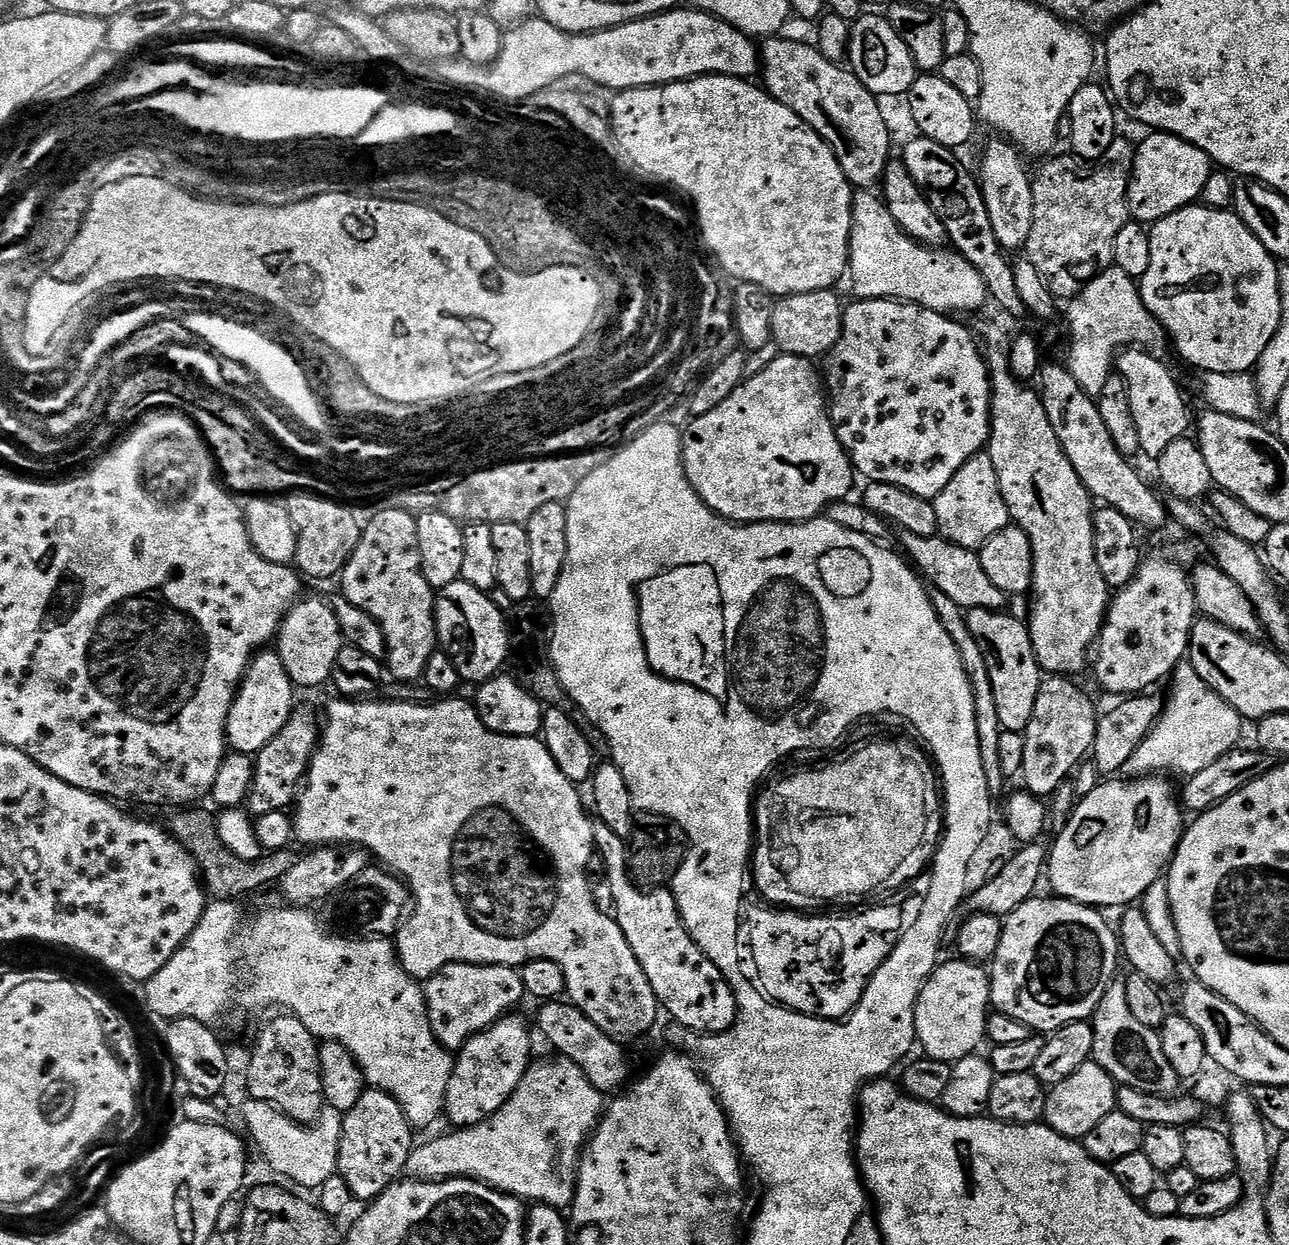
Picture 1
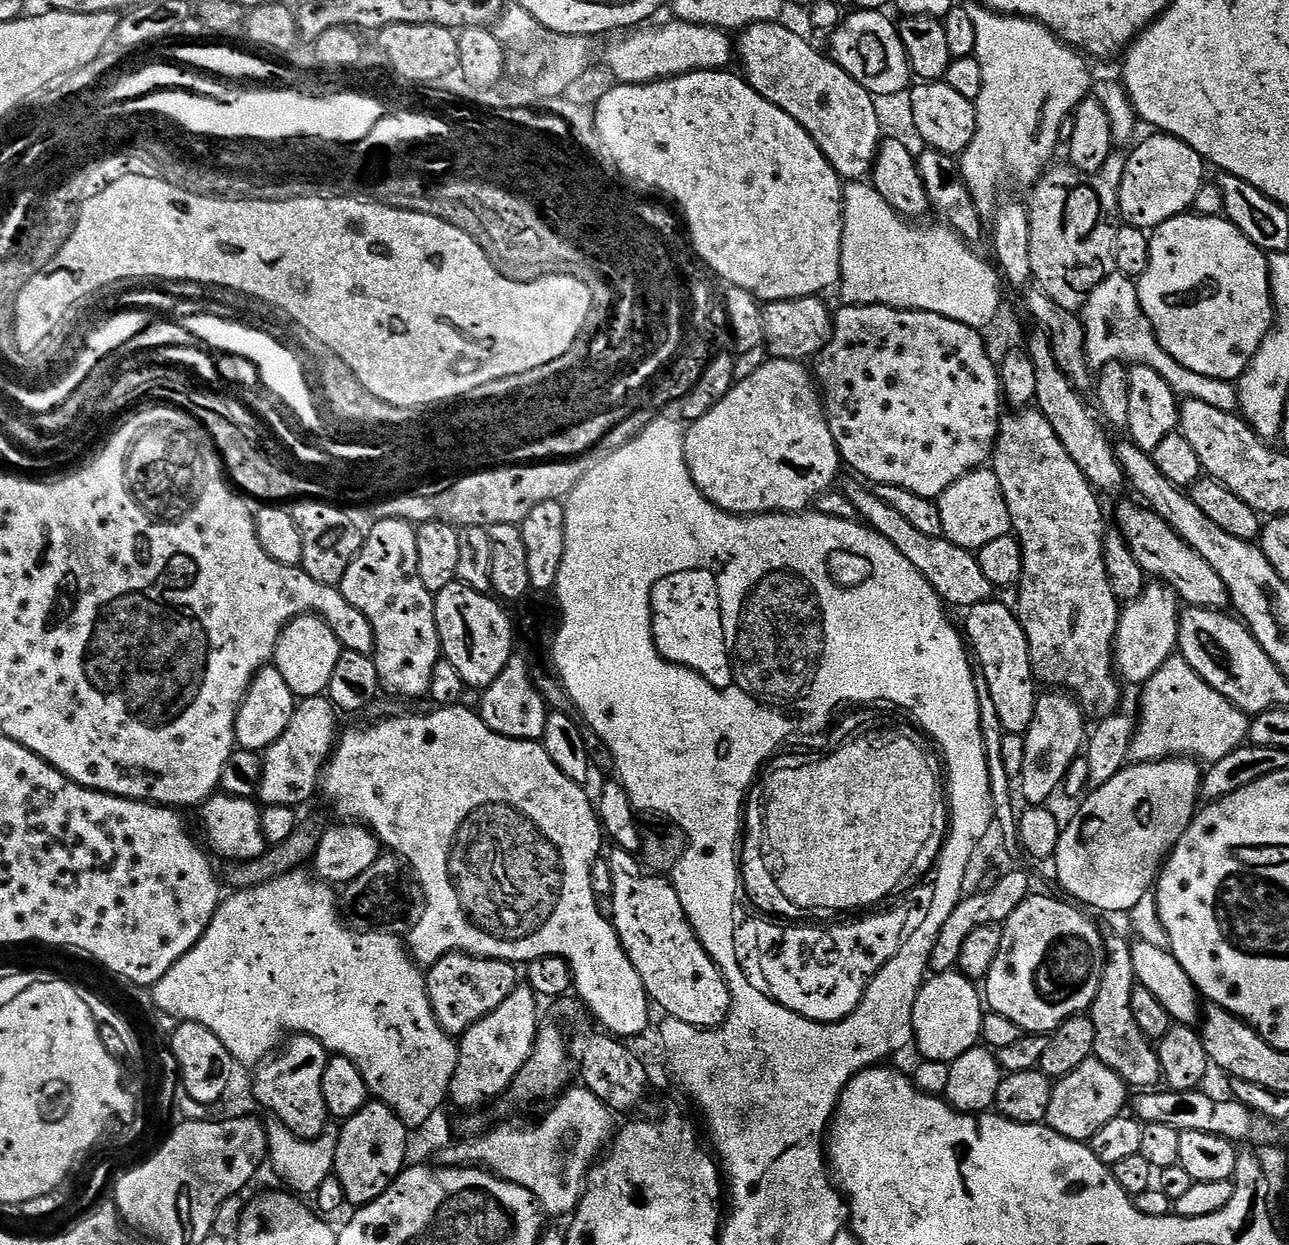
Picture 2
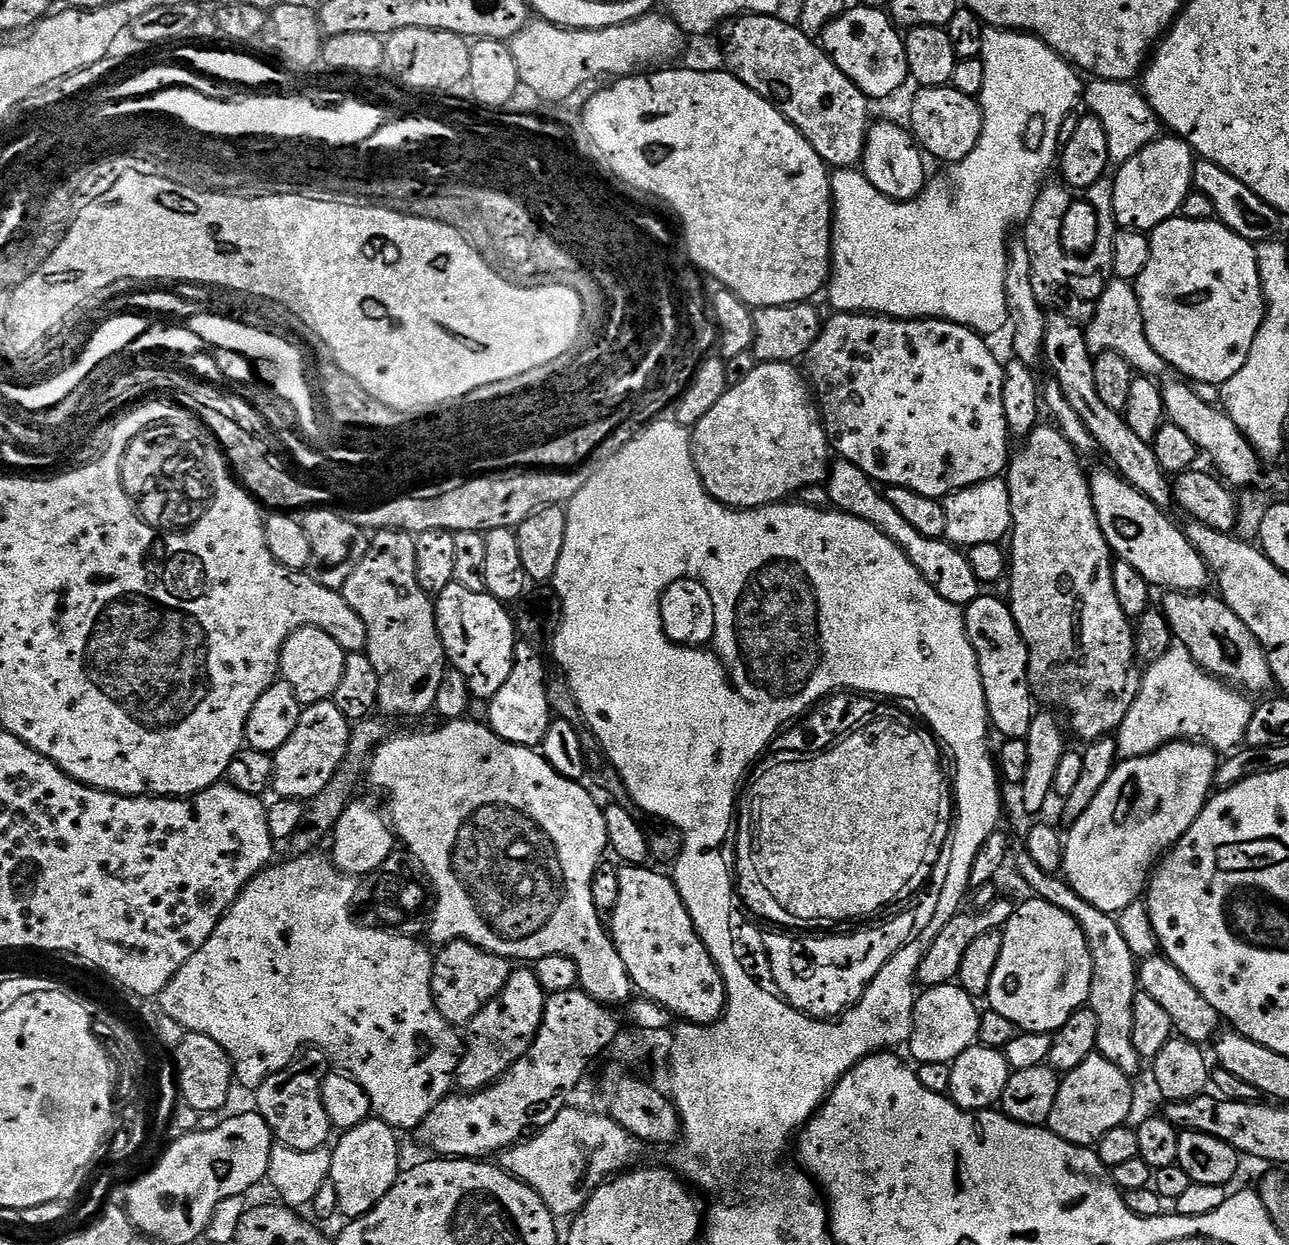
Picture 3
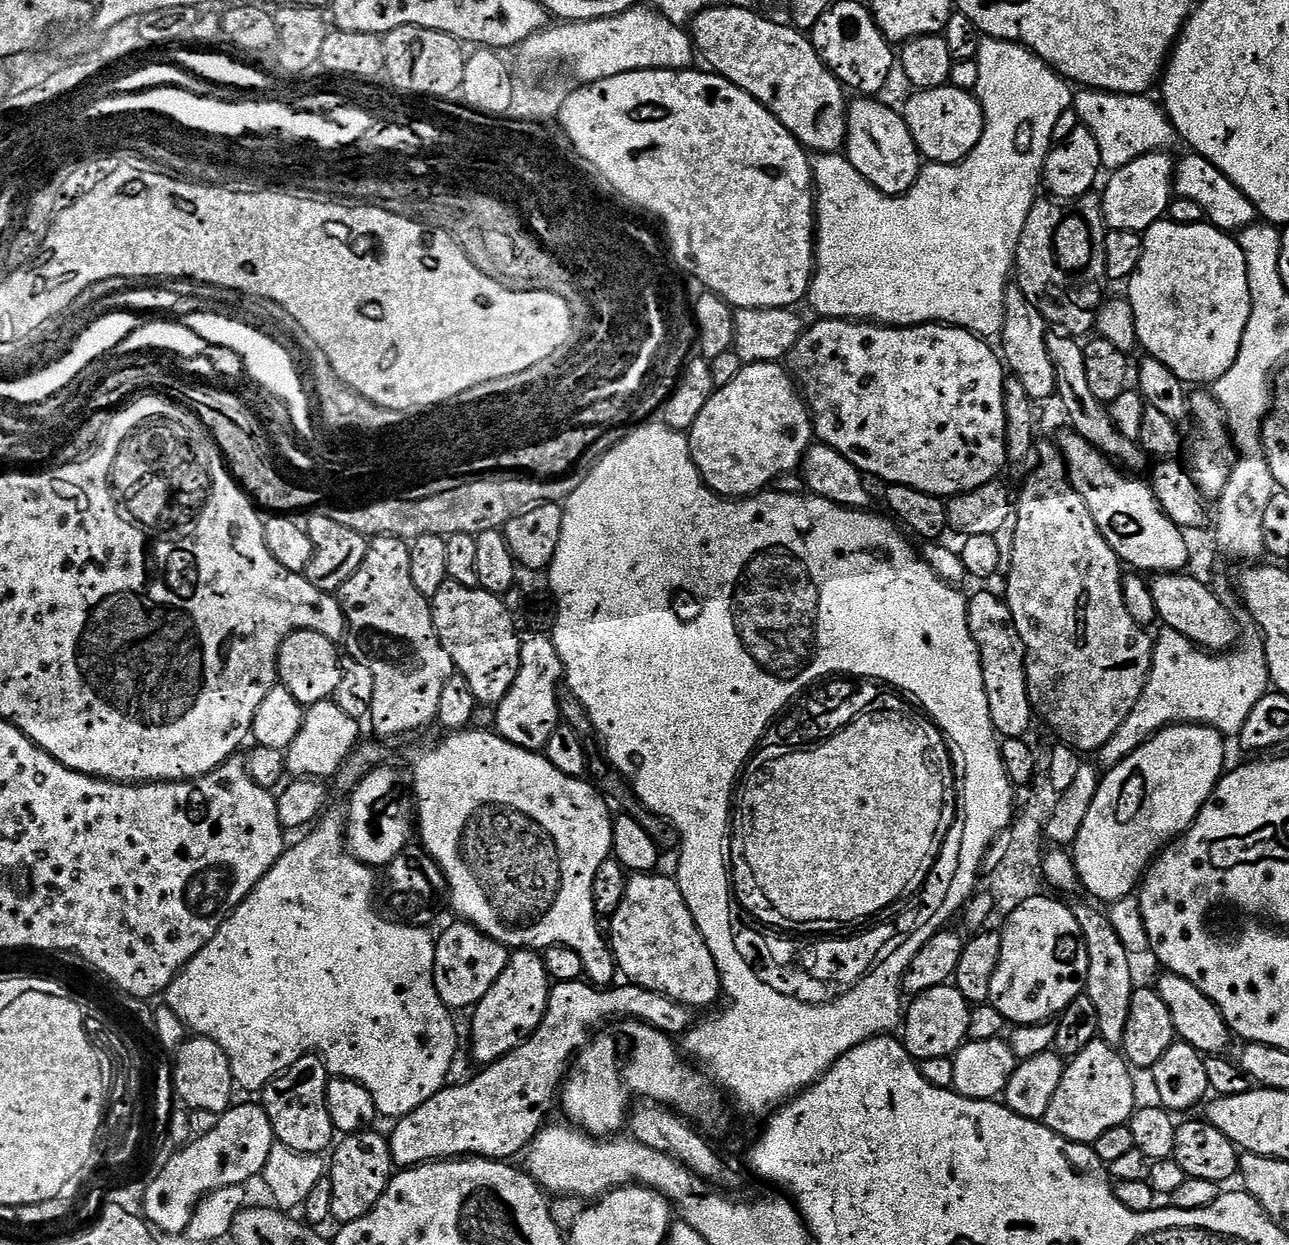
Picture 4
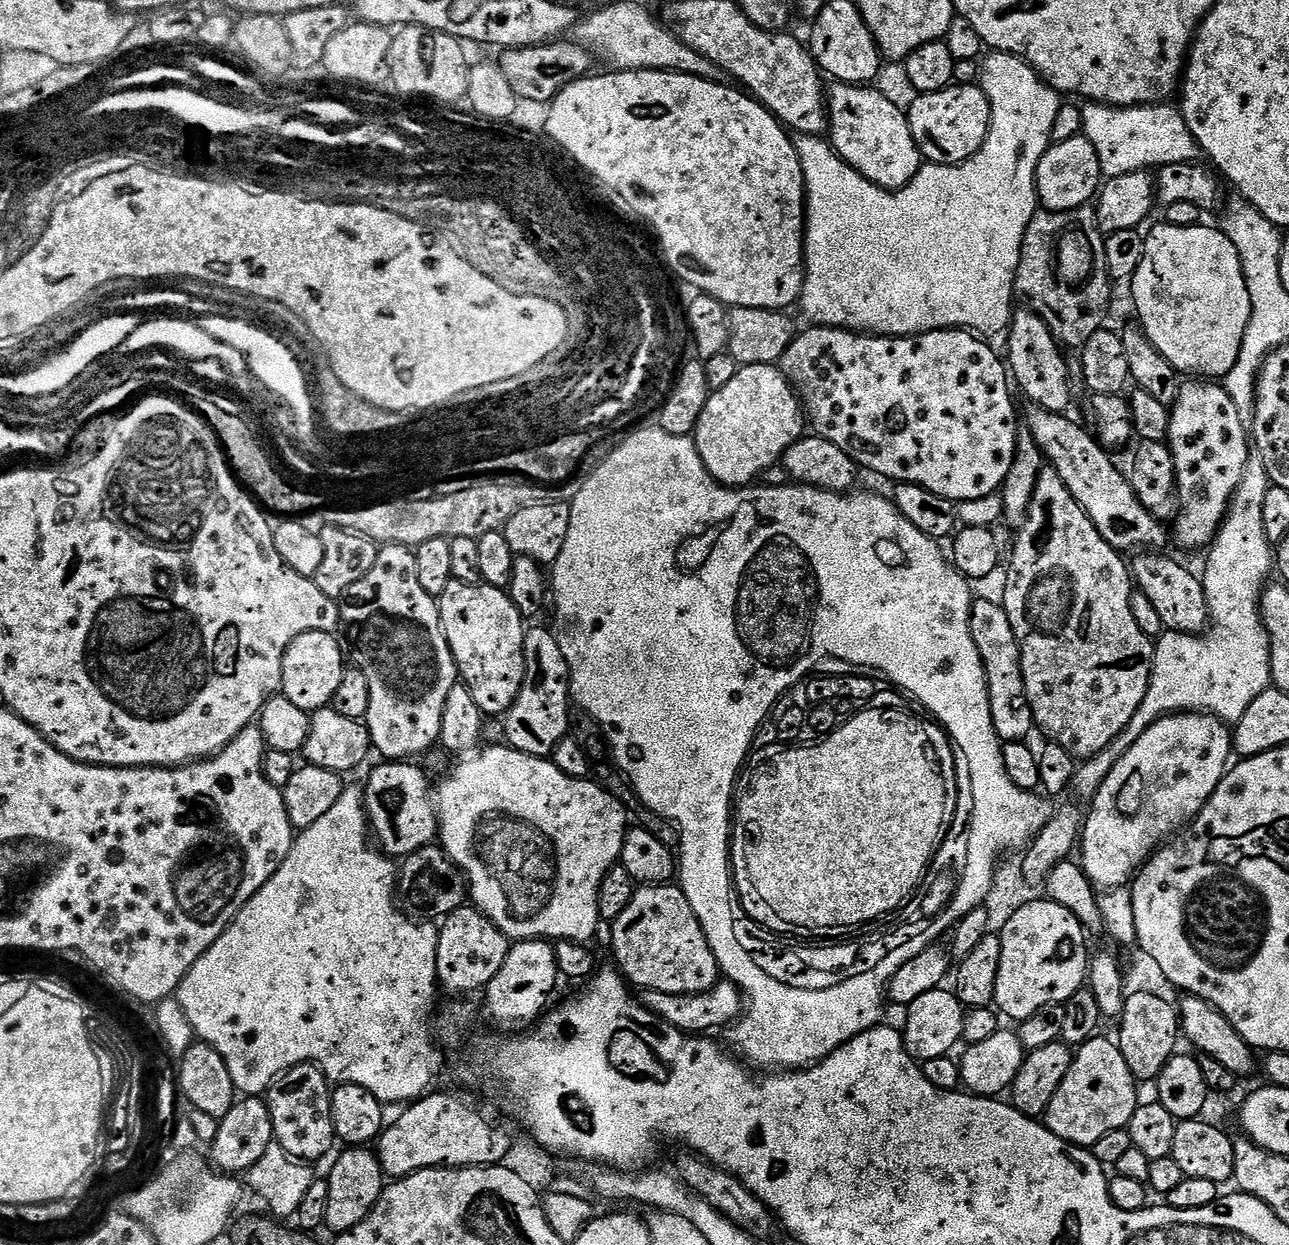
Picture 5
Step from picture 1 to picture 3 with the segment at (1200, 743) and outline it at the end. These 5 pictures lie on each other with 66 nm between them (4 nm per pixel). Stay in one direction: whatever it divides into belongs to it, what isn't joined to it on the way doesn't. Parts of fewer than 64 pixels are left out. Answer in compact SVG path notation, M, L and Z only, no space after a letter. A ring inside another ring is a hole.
M1175 642L1166 646L1149 664L1152 665L1148 669L1143 669L1136 700L1114 733L1117 757L1132 760L1135 756L1158 750L1170 740L1199 740L1202 744L1209 744L1220 754L1231 753L1244 744L1246 726L1250 726L1254 704L1253 701L1248 701L1251 699L1243 691L1205 672L1198 666L1198 662L1193 661L1189 651Z

